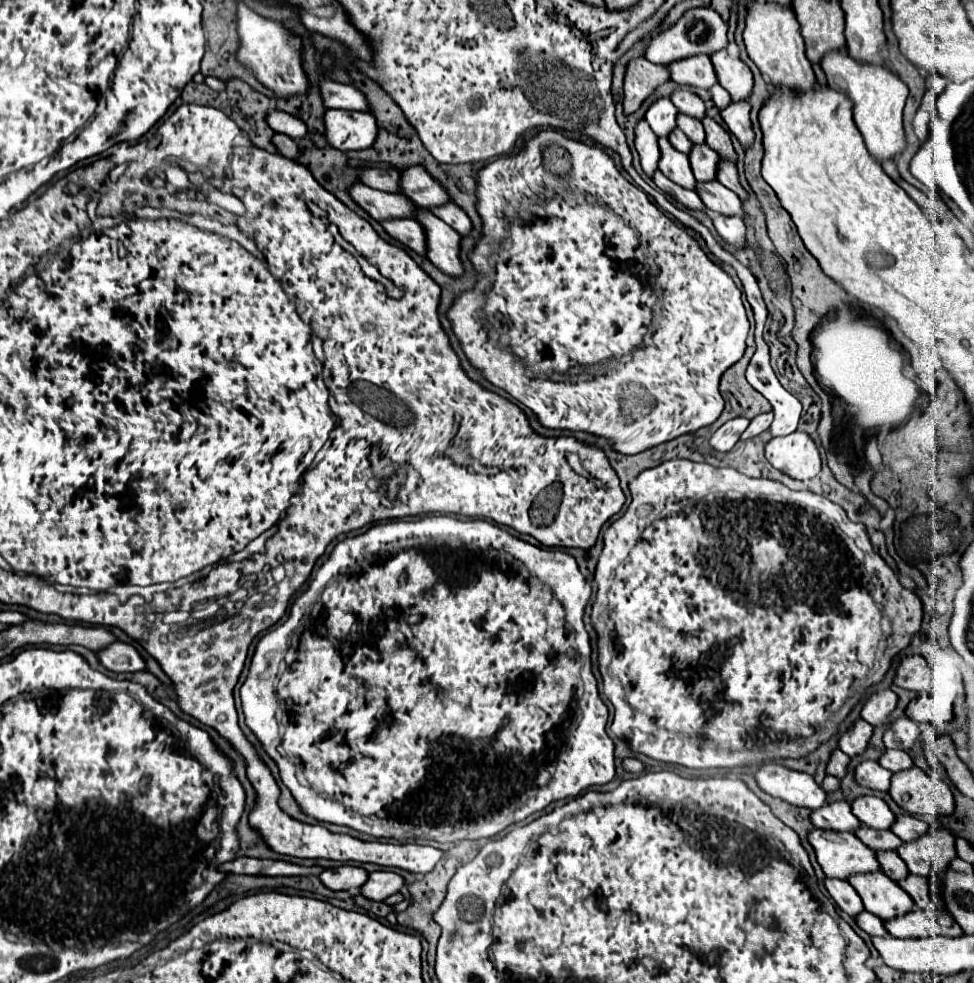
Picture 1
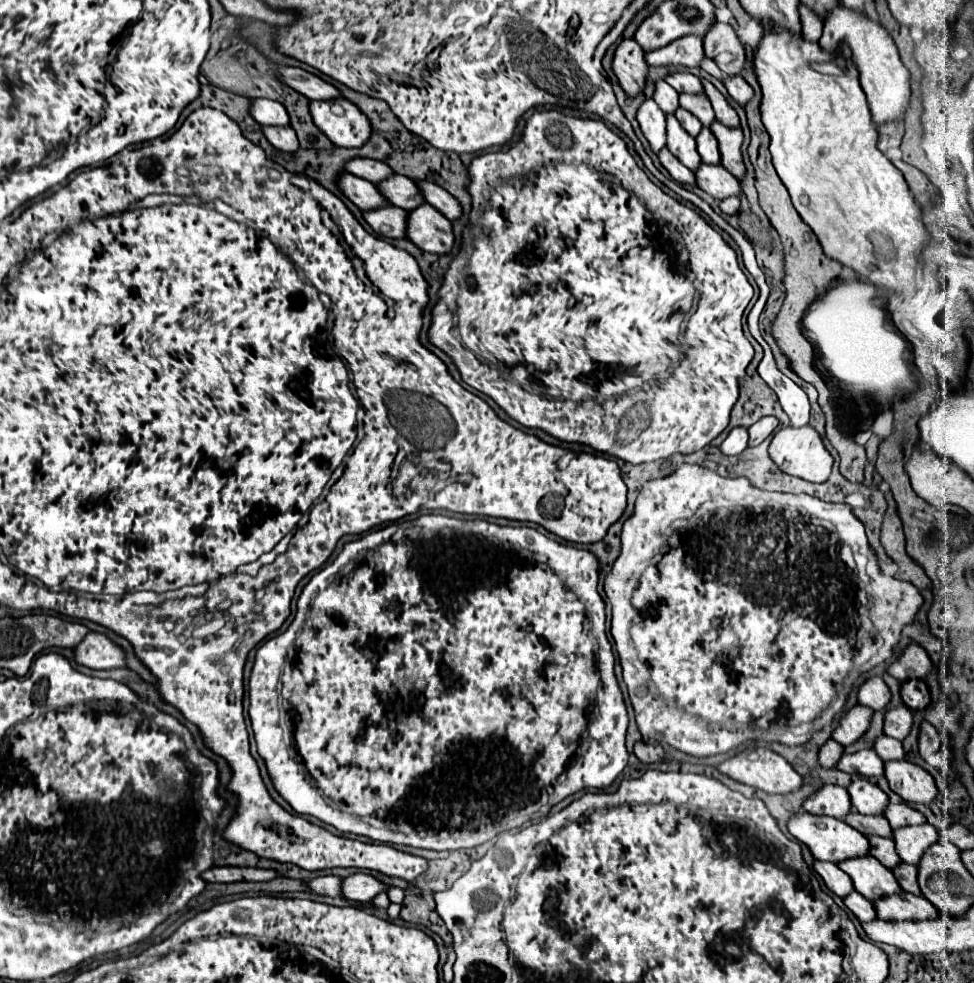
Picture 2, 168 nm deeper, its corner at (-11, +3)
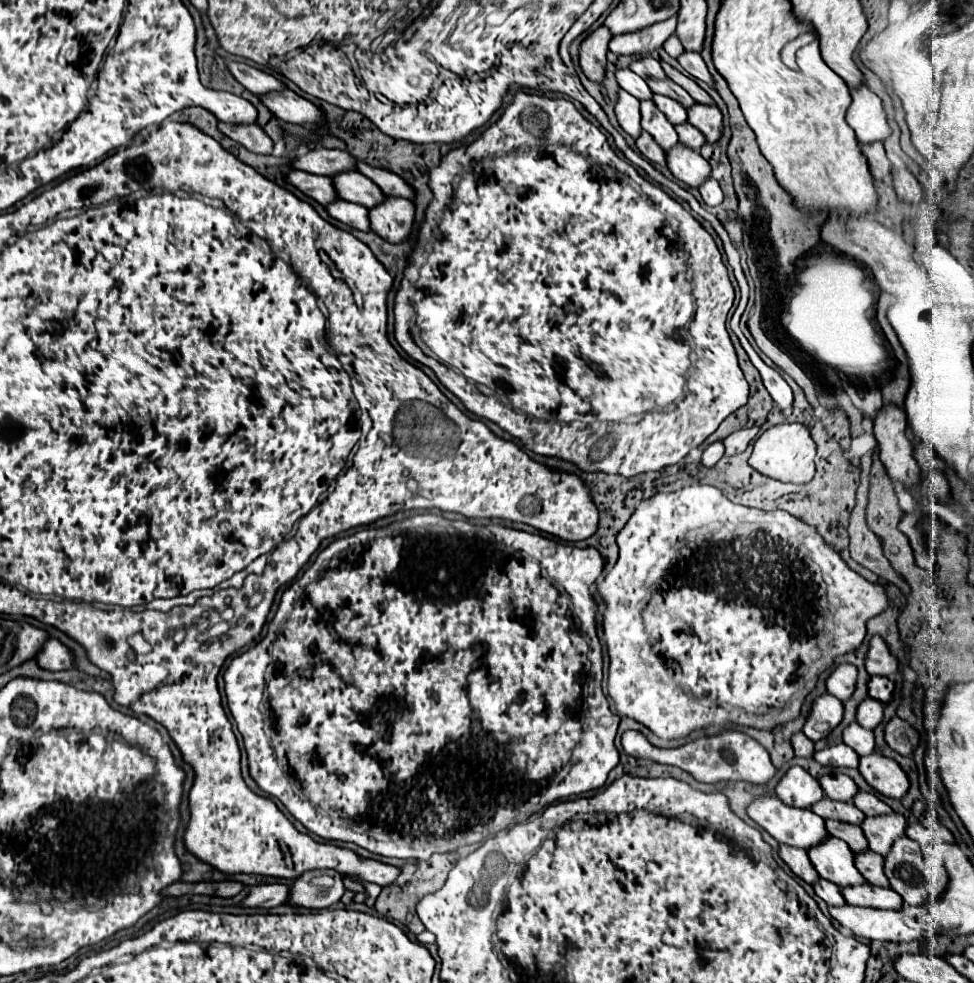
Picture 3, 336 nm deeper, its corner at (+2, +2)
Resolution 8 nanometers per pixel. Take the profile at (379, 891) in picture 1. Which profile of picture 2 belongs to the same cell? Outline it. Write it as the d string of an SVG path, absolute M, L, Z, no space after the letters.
M351 874L341 882L341 896L353 902L369 902L381 890L385 892L387 886L369 874Z

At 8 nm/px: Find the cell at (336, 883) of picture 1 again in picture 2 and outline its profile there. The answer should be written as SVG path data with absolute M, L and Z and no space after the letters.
M319 876L305 882L307 888L319 896L339 896L341 892L341 878L337 876Z

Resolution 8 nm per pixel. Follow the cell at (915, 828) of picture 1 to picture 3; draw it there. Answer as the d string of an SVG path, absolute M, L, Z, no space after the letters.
M860 791L860 793L854 797L854 805L856 805L860 811L864 811L866 817L874 817L874 815L878 817L878 815L890 815L890 813L894 813L892 807L888 807L886 803L882 803L876 795L864 793L864 791Z

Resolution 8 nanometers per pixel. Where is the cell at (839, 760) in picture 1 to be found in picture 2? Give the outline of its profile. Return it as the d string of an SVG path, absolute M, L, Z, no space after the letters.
M829 738L825 746L821 746L819 750L819 764L823 768L835 768L835 762L841 758L841 754L843 754L843 746Z

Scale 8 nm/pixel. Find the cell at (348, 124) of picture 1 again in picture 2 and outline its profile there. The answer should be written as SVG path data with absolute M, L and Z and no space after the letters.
M331 98L327 102L309 102L315 126L341 148L359 148L371 136L371 124L361 110L355 110L345 98Z

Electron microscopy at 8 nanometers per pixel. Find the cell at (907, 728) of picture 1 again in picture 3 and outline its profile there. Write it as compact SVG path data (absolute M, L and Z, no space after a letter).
M866 699L860 707L858 707L858 715L856 715L856 721L864 727L864 729L870 729L874 731L884 719L884 705L876 699Z

